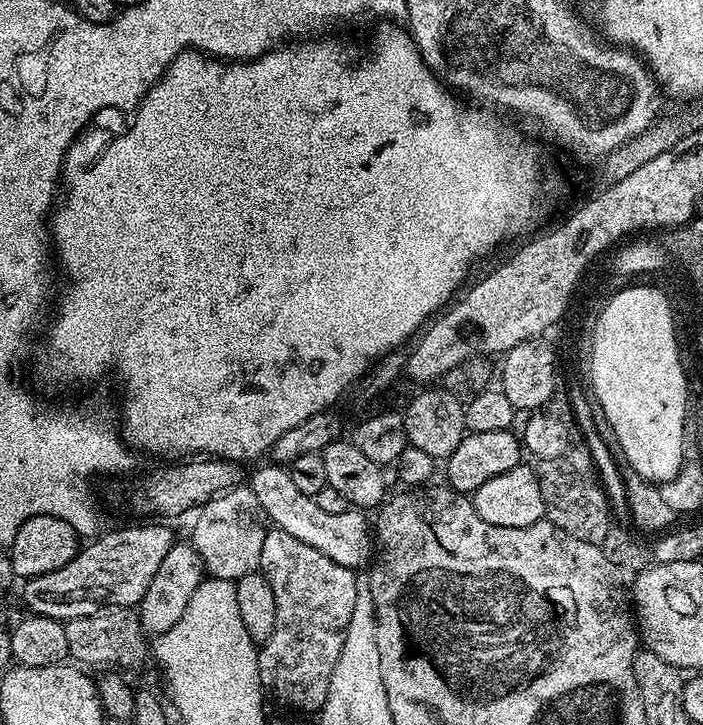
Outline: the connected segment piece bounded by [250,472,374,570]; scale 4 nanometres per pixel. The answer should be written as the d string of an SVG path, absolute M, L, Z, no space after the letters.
M268 472L258 473L252 481L250 480L250 487L256 493L258 502L262 502L267 519L284 528L286 534L298 538L298 542L306 542L306 546L314 546L314 550L322 550L322 554L334 558L338 566L364 570L371 565L374 559L373 533L352 532L351 511L333 516L317 514L318 509L313 497L302 494L302 490L298 490L298 486L294 486L294 482L290 482L287 478L272 480Z

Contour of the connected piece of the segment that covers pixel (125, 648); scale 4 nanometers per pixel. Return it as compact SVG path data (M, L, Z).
M105 608L99 612L95 612L92 616L79 616L78 618L67 621L67 623L64 624L64 629L66 630L66 646L68 647L68 655L73 661L75 661L77 665L80 666L88 666L84 664L108 664L104 666L119 666L121 669L132 668L135 666L135 664L142 663L144 660L144 655L146 655L147 652L149 655L150 652L149 645L148 648L146 645L144 645L144 640L146 641L146 634L140 627L139 615L137 615L137 613L133 611L132 608Z

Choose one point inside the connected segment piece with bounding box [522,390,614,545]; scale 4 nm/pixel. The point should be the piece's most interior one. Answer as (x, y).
(575, 500)

